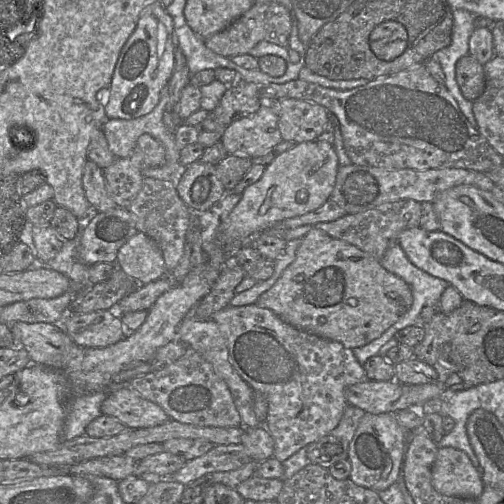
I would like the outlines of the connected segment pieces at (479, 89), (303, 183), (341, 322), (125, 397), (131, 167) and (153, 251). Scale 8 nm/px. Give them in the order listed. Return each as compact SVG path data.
M473 56L461 57L455 67L456 81L463 96L470 101L482 95L485 88L483 65Z
M313 140L296 143L291 149L277 155L271 163L266 165L261 178L249 185L228 218L220 225L216 243L223 249L224 245L236 240L247 240L252 236L269 230L279 222L304 215L322 206L332 195L336 183L339 160L333 144Z
M313 227L302 239L295 260L280 278L260 295L257 305L272 310L279 318L304 332L341 343L349 349L365 346L379 338L410 309L413 295L410 286L386 270L370 254Z
M128 385L109 393L101 404L101 412L116 418L126 428L147 428L169 420L158 404L143 398Z
M147 133L142 134L129 157L116 158L110 166L103 169L108 195L117 206L128 208L142 187L143 170L161 166L164 162L165 148L162 143Z
M142 232L121 246L115 264L116 268L142 285L159 280L168 272L161 248Z

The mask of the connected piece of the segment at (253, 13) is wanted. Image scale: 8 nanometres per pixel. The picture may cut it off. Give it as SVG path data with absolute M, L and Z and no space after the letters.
M276 2L255 3L227 28L204 39L204 43L216 54L232 57L240 54L249 54L250 50L261 41L286 46L290 33L291 17L285 6Z

